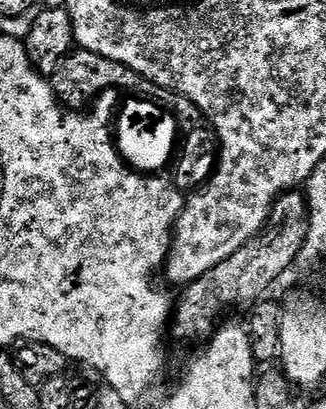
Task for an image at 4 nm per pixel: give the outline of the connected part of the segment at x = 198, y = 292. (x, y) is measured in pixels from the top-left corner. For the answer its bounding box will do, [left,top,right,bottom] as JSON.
[175,191,308,340]

